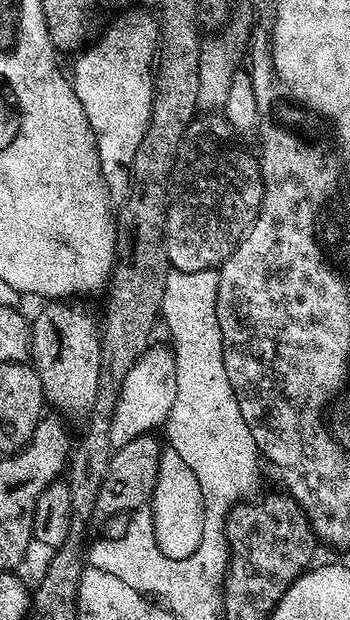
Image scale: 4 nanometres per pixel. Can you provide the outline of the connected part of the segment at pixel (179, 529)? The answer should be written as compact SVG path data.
M170 447L159 454L159 470L155 479L155 489L151 492L149 512L155 521L155 541L159 549L169 559L185 559L197 551L201 534L206 526L206 500L201 495L201 485L189 468L189 463L181 459L180 453Z

